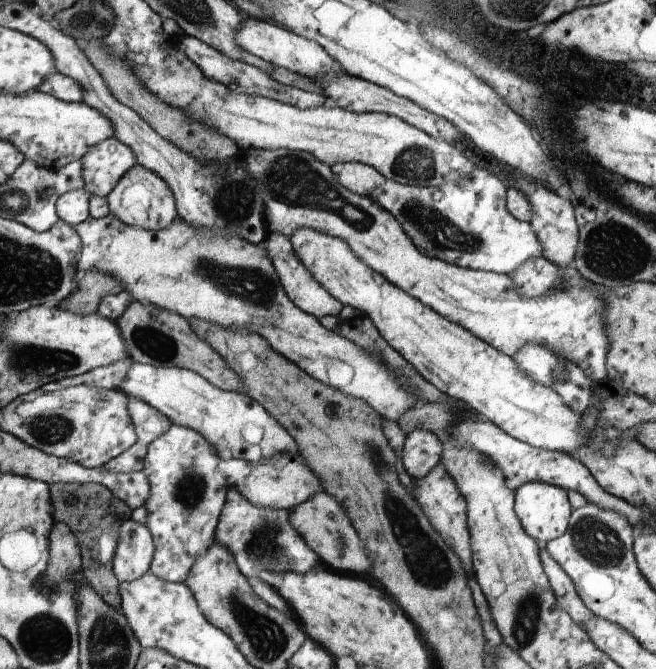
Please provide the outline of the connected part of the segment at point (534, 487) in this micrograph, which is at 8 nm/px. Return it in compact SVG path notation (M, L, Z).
M531 481L517 489L517 511L521 526L538 542L548 544L562 537L569 529L569 521L573 515L573 506L569 500L569 492L561 487L543 482Z

